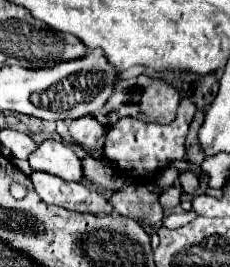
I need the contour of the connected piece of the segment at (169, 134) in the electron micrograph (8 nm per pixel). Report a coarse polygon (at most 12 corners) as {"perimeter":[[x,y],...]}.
{"perimeter":[[183,98],[169,126],[121,118],[105,158],[135,182],[185,160],[195,104]]}

